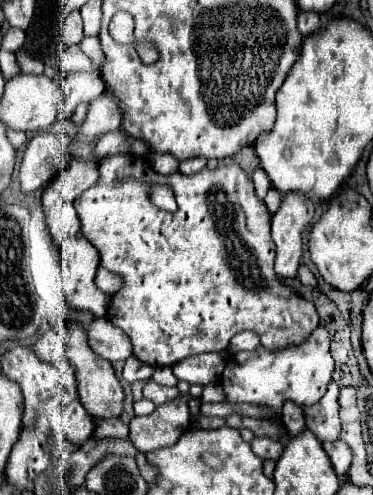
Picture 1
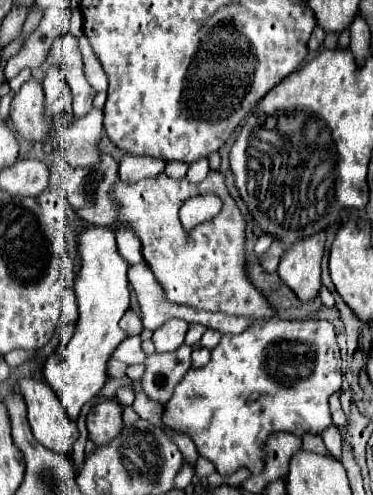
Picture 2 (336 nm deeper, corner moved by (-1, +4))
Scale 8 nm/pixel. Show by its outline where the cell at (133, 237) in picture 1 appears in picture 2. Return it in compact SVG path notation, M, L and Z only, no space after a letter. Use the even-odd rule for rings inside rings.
M211 171L207 179L191 189L187 179L175 181L167 175L145 179L135 185L119 181L115 185L115 199L121 203L117 225L127 223L143 245L143 257L153 269L167 297L175 303L203 309L223 311L229 315L253 315L257 321L273 317L267 299L253 287L245 273L245 219L225 187L219 171ZM215 193L223 201L223 209L191 233L179 221L179 209L193 195Z

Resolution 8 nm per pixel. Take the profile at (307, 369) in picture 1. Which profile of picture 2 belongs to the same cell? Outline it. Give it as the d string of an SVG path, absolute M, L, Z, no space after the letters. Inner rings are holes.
M269 319L267 323L253 323L239 335L223 335L219 345L211 351L211 361L205 367L189 369L183 381L175 387L163 411L163 425L173 433L185 433L197 445L201 457L209 459L223 477L239 469L249 469L251 475L263 471L265 443L275 433L321 433L333 421L329 415L329 397L341 391L341 355L335 339L335 329L329 321L305 319Z

